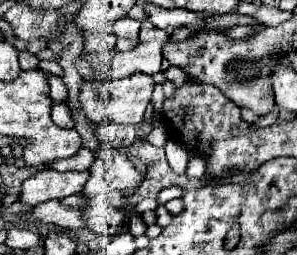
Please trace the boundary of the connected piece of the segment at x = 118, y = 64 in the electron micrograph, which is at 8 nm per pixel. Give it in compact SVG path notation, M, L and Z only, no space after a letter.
M142 22L140 28L140 42L134 50L116 52L114 54L110 72L106 74L108 80L122 79L134 72L156 74L160 72L162 50L166 46L168 34L152 26L152 22Z

